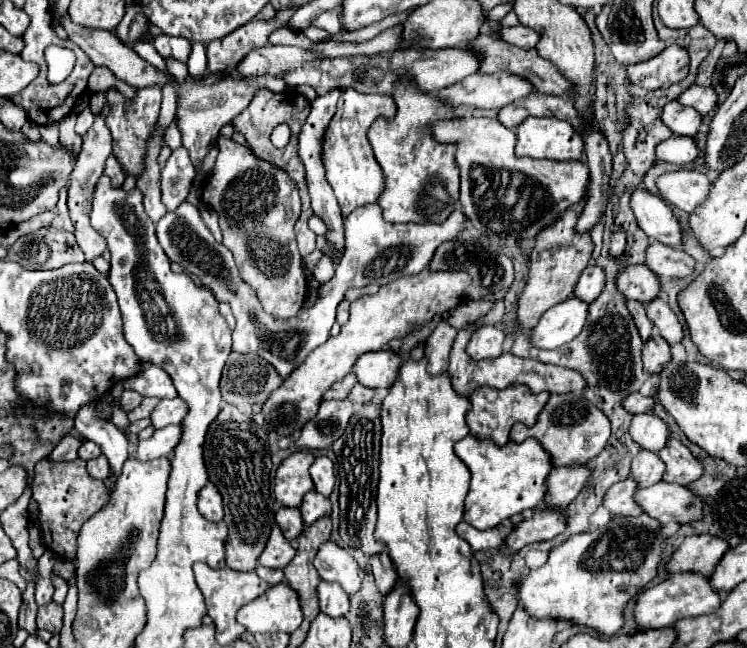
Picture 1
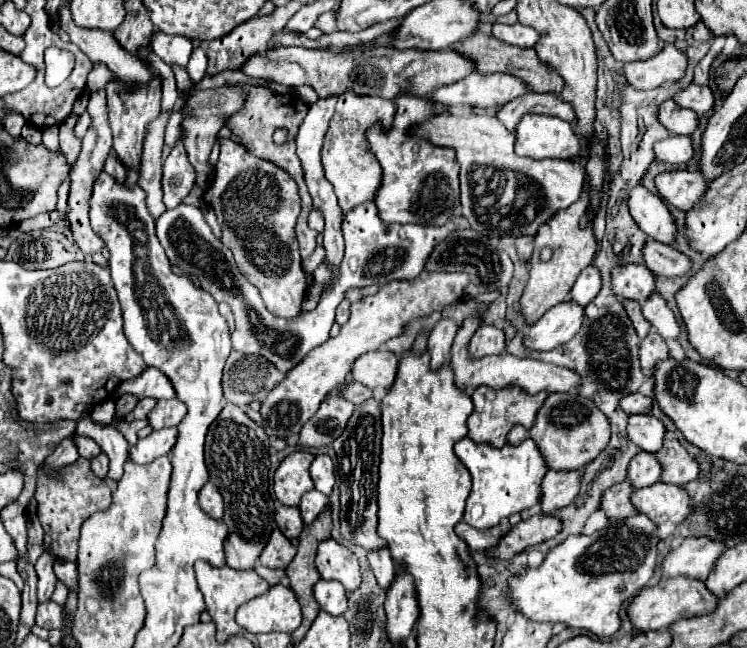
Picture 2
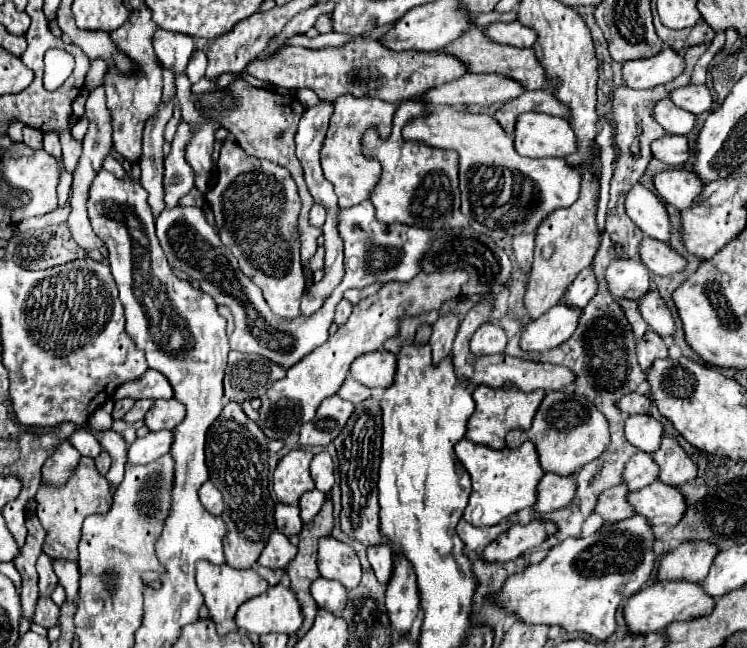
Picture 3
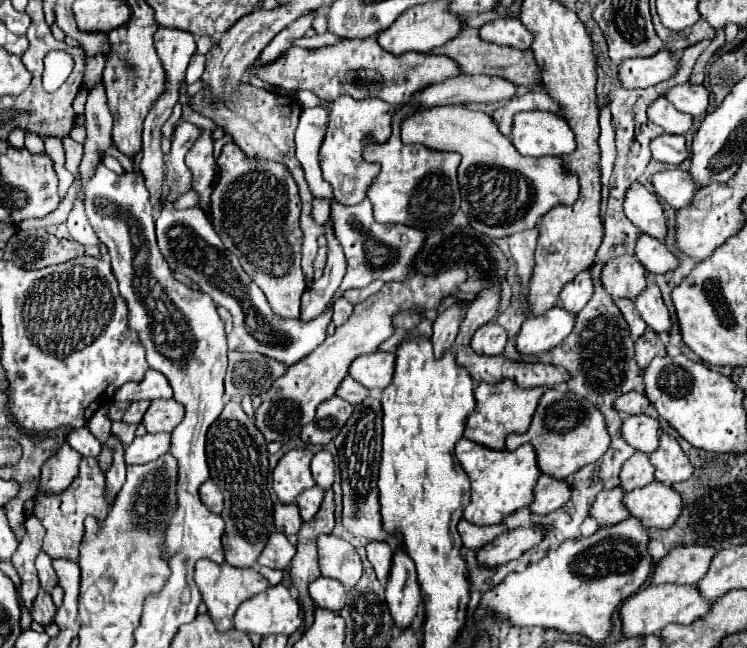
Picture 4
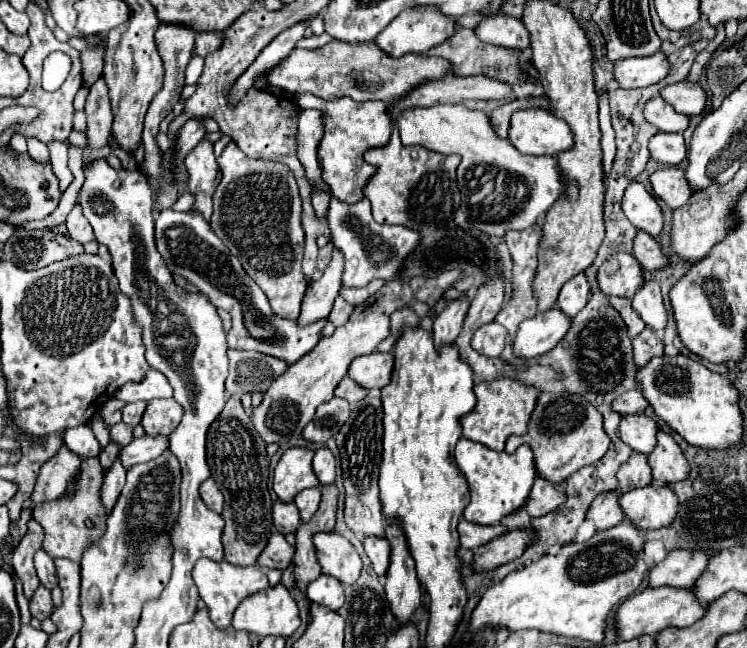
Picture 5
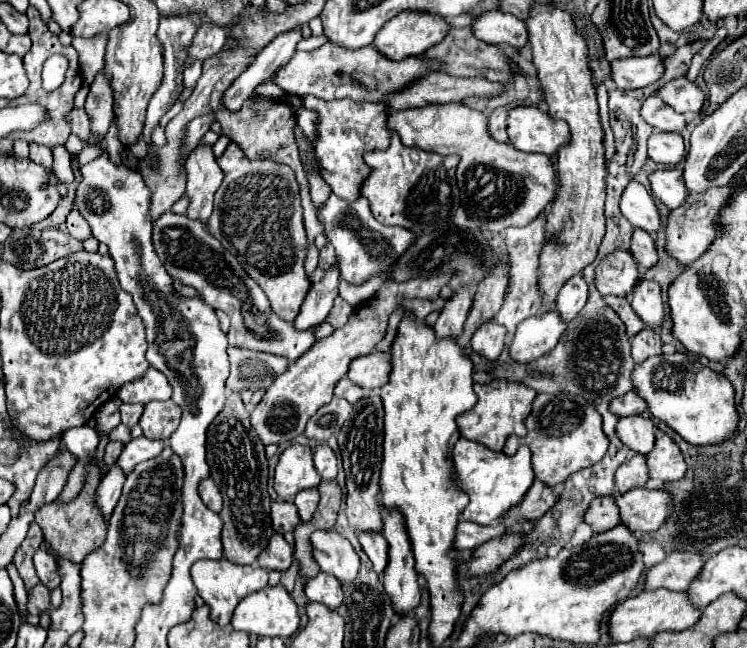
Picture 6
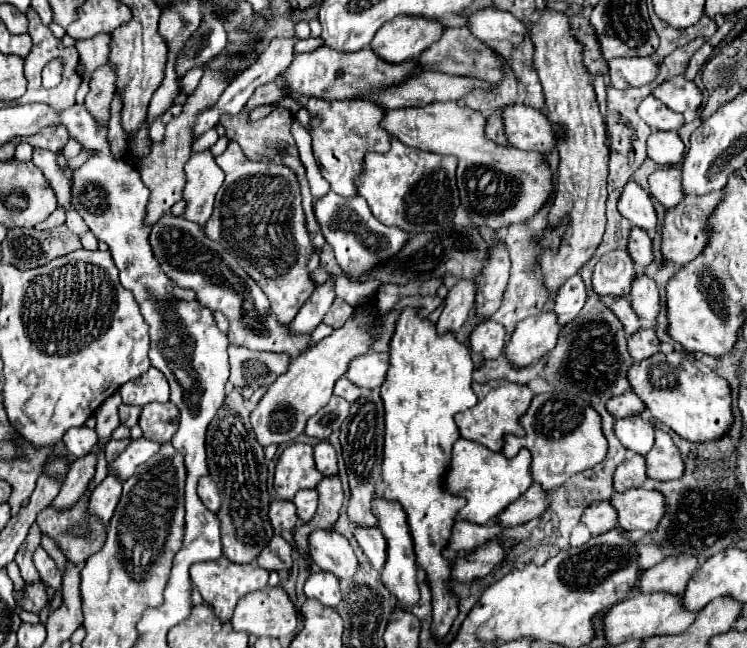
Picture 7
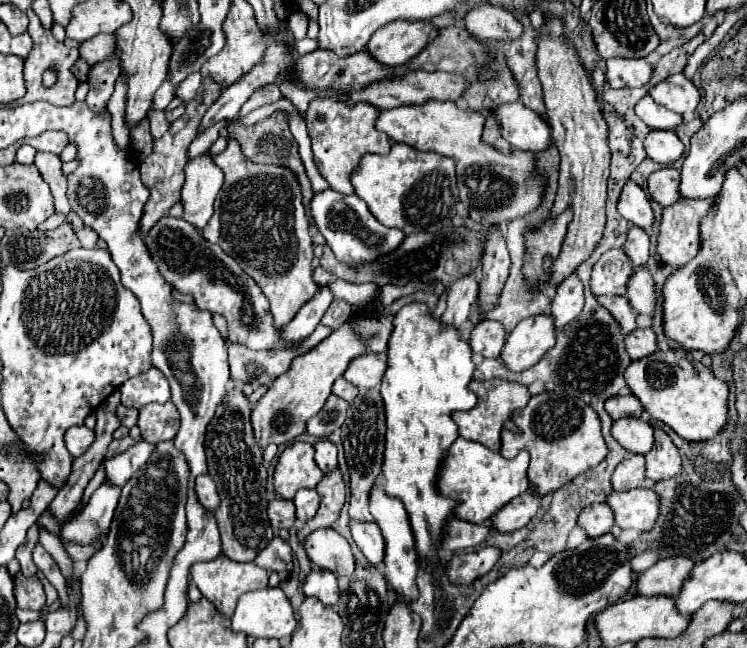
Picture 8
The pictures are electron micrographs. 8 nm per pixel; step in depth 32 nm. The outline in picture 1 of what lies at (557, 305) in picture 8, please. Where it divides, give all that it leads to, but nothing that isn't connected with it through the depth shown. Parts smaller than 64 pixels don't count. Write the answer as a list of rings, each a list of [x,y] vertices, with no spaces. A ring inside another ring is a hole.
[[[596,264],[586,266],[574,288],[574,298],[588,304],[594,302],[594,298],[598,298],[598,294],[602,292],[602,282],[604,282],[604,270]]]

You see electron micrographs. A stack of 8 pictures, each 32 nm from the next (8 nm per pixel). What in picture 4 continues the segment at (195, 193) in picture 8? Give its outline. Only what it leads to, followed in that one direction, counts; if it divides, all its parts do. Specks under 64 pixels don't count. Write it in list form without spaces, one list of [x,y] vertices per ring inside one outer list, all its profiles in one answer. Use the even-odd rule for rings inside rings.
[[[202,130],[198,142],[186,154],[186,166],[192,172],[192,190],[196,190],[200,196],[198,208],[202,208],[204,214],[208,216],[210,214],[210,194],[218,178],[216,158],[212,156],[212,132],[210,130]]]

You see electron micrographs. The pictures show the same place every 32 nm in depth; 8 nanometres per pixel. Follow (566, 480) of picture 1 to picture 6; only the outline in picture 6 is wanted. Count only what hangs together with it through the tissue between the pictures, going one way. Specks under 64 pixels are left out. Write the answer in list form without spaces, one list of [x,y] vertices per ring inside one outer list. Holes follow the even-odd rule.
[[[534,480],[530,490],[524,494],[524,498],[516,506],[512,506],[502,518],[536,520],[542,514],[546,514],[546,510],[550,510],[552,504],[554,504],[554,490],[550,490],[548,486],[542,486],[542,482]]]

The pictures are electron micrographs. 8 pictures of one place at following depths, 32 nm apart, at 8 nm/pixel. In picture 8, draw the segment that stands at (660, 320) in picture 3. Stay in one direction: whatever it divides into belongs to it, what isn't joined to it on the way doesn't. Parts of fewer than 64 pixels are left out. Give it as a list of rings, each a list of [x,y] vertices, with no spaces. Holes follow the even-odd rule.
[[[640,266],[634,270],[634,274],[628,280],[628,292],[626,298],[630,300],[630,306],[644,316],[652,316],[656,306],[656,294],[654,294],[654,280],[646,266]]]

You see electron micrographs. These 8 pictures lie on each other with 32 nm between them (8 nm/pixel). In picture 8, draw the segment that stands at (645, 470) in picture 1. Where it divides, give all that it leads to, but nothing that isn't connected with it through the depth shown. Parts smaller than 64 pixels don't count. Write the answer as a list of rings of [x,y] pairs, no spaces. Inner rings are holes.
[[[626,456],[612,474],[612,488],[616,492],[626,492],[638,488],[644,480],[644,456]]]

